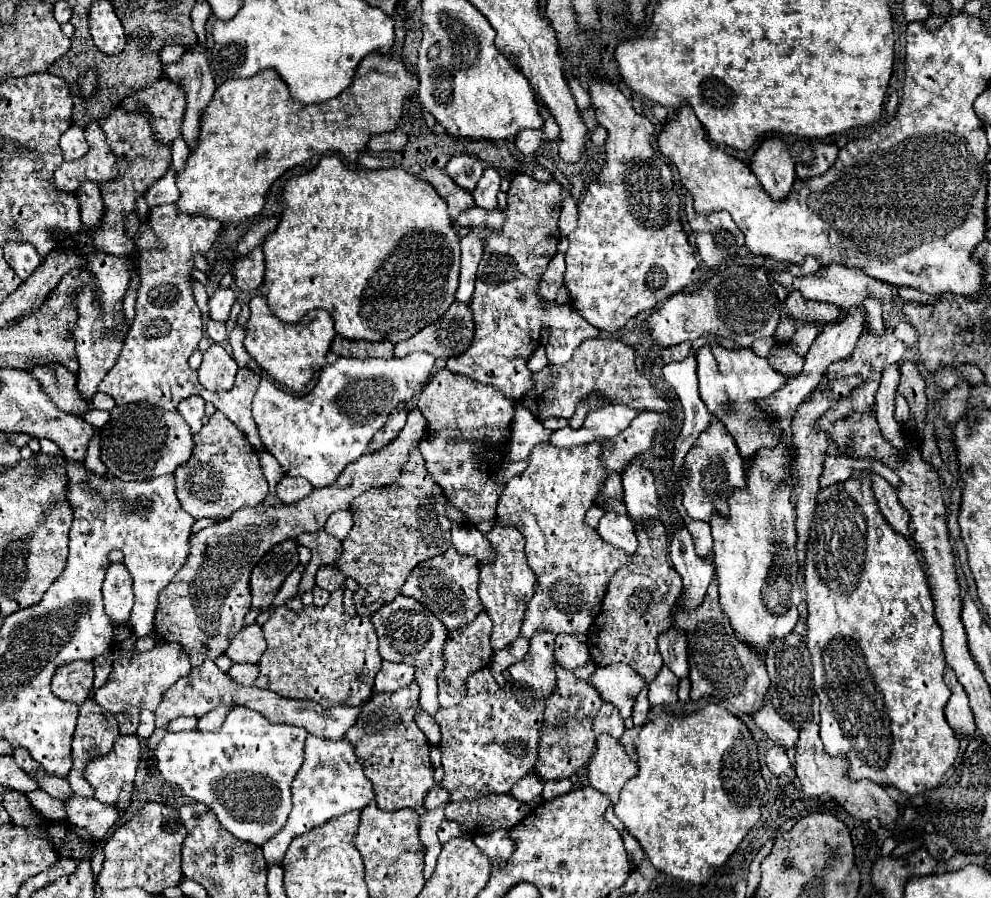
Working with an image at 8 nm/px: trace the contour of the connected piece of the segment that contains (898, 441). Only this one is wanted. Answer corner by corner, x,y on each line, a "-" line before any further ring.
891,363
883,369
883,379
877,389
875,405
877,405
877,423
883,431
883,435
893,443
893,447
901,449
905,445
901,433
899,433
899,423
895,421
895,395
897,395
897,385
901,379
901,363

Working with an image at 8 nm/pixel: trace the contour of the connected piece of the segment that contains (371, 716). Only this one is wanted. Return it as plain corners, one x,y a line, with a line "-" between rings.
411,683
395,693
375,693
361,711
357,723
345,733
345,739
355,745
361,763
365,765
365,775
373,781
377,793
377,805
383,811
397,811
403,807
413,807
421,813
421,841
427,849
425,853
425,877
433,875
437,857
441,853
441,843
437,831
443,811
423,811
423,797
435,785
433,765
429,761
429,741
423,731
415,725
415,709
419,705
419,689

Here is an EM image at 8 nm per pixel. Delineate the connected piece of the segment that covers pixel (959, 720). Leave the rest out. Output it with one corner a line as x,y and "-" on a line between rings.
947,667
947,671
945,671
945,683
951,689
951,697
949,697
947,707
945,707
947,723
957,733
973,735
975,733
975,719
973,719
973,713
969,707
969,697
965,693
963,685
957,681
957,675
951,667

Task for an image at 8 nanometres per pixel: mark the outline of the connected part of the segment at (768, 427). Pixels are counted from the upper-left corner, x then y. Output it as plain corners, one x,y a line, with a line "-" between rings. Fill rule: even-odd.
711,339
709,345
703,345
699,349
695,349
695,359
697,359
697,377
699,377
699,393
701,393
701,399
703,403
707,405
707,409
723,421
723,425
729,429
729,433
735,437
737,441
737,447
739,447
739,455
743,459
749,459
753,457
753,453
761,447
773,447
777,443
787,443
791,445
789,441
789,433
779,429
777,425
771,425
767,419
769,419
769,411
761,409
755,399
759,397
769,397
773,395
781,385
785,385
785,377
781,373
777,373
769,363
767,359
761,359
757,357
749,347
741,347
741,349
725,349
723,345
717,343
717,339

